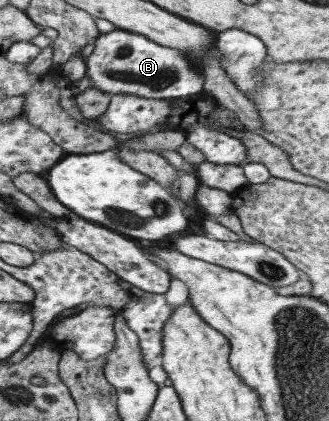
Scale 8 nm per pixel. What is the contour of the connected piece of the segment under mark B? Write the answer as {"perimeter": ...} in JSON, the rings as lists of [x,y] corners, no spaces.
{"perimeter":[[[114,28],[105,34],[100,34],[92,44],[94,45],[94,50],[85,59],[85,75],[83,79],[72,82],[72,87],[70,87],[74,95],[86,87],[98,89],[98,91],[110,95],[127,93],[136,97],[161,100],[183,98],[186,96],[195,97],[203,93],[203,71],[197,68],[180,50],[164,47],[162,44],[157,44],[152,40],[146,39],[146,36],[118,28]]]}

